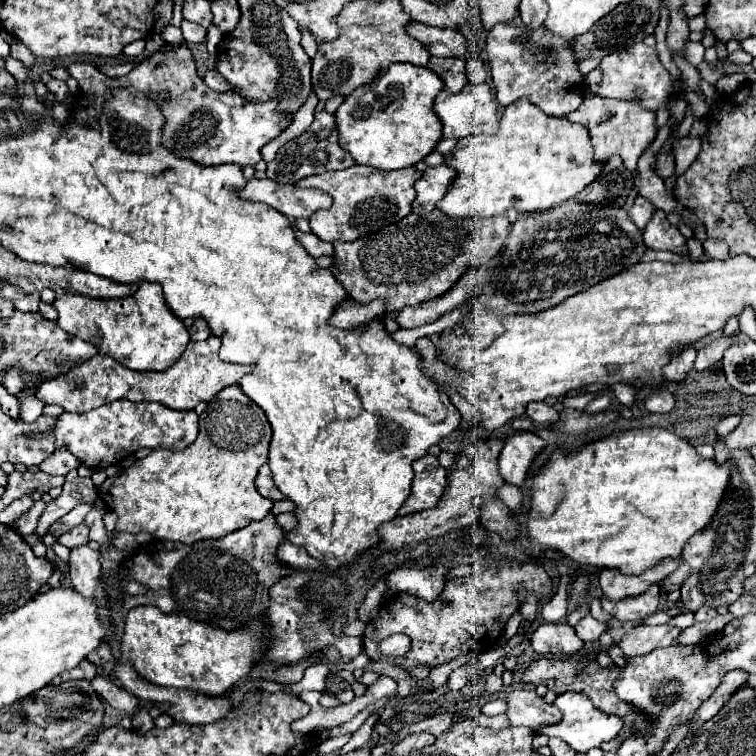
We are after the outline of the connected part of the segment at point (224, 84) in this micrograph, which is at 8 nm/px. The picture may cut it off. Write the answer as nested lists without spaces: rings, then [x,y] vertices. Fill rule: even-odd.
[[[211,70],[205,74],[205,84],[211,88],[211,90],[217,90],[217,92],[229,92],[229,90],[235,90],[217,70]]]

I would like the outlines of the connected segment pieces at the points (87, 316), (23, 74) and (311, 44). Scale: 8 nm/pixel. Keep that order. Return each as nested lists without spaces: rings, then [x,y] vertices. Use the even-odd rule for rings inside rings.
[[[143,282],[137,292],[121,300],[95,300],[77,294],[57,296],[53,306],[59,312],[57,324],[93,344],[103,356],[117,358],[129,370],[165,370],[179,362],[185,346],[189,344],[189,332],[179,318],[165,306],[163,290],[157,284]]]
[[[7,56],[5,58],[5,66],[6,69],[17,78],[17,82],[23,82],[23,80],[27,80],[27,68],[19,62],[19,60],[15,60],[15,58],[11,58],[11,56]]]
[[[301,30],[301,36],[303,36],[303,48],[307,50],[305,54],[309,56],[309,60],[313,60],[315,58],[315,52],[317,52],[317,42],[311,36],[311,32],[307,32],[307,30]]]

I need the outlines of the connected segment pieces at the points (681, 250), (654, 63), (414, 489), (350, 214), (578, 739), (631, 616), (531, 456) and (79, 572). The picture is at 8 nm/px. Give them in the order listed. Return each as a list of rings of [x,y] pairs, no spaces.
[[[657,210],[645,228],[645,244],[651,250],[667,250],[679,256],[687,256],[687,240],[681,236],[677,226],[669,224],[667,214]]]
[[[645,44],[627,46],[627,50],[619,50],[619,52],[605,56],[601,62],[601,68],[603,68],[603,82],[597,92],[599,96],[631,100],[631,98],[635,98],[635,90],[641,88],[643,96],[641,96],[639,104],[645,108],[651,108],[651,110],[657,110],[659,104],[665,104],[673,98],[675,86],[671,82],[669,72],[661,66],[655,48],[647,48]]]
[[[427,454],[415,461],[412,467],[415,473],[413,486],[411,486],[409,498],[403,502],[403,506],[399,510],[401,516],[415,514],[425,508],[435,508],[447,486],[447,470],[441,468],[438,460],[436,466],[434,456]]]
[[[353,164],[351,168],[345,170],[323,172],[301,180],[297,186],[319,188],[333,196],[333,206],[329,210],[319,210],[311,216],[309,220],[311,232],[325,242],[335,242],[335,240],[351,242],[355,238],[361,238],[369,232],[375,232],[387,224],[405,218],[411,212],[411,204],[415,198],[415,190],[413,190],[413,184],[417,182],[415,174],[417,178],[421,178],[421,172],[415,168],[401,168],[387,172],[373,166]]]
[[[565,692],[565,694],[557,696],[555,706],[563,712],[563,720],[561,720],[559,724],[547,726],[547,728],[543,728],[543,730],[539,730],[539,732],[545,734],[545,736],[555,736],[555,738],[565,740],[575,752],[587,752],[587,750],[591,750],[591,748],[597,748],[601,742],[607,742],[607,740],[617,738],[619,730],[623,728],[621,718],[609,716],[609,714],[597,710],[597,708],[591,704],[591,700],[585,698],[585,694]]]
[[[653,584],[647,592],[643,592],[639,596],[623,598],[619,602],[609,602],[603,598],[603,610],[621,622],[637,622],[659,610],[661,594],[663,592],[661,592],[659,584]]]
[[[521,432],[513,434],[499,456],[499,472],[501,476],[515,486],[521,486],[527,478],[527,472],[535,460],[535,456],[547,446],[545,440],[541,440],[533,432]]]
[[[87,544],[79,546],[77,550],[71,550],[69,556],[69,576],[71,584],[85,596],[105,598],[105,592],[101,588],[101,562],[99,552],[91,550]]]

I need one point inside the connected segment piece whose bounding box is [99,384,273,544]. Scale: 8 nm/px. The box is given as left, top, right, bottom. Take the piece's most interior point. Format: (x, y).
(208, 490)

